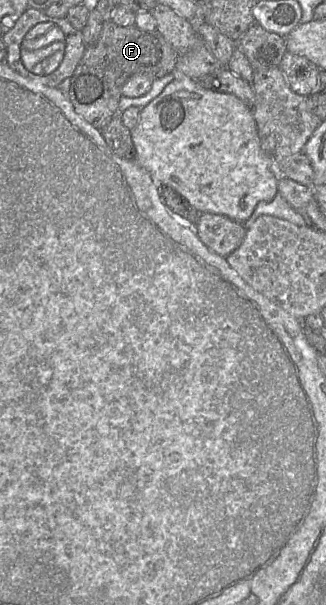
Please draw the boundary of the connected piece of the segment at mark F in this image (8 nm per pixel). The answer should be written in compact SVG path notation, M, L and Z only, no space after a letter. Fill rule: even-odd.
M112 21L104 22L97 41L85 47L81 61L72 76L68 78L70 80L68 98L75 112L101 131L113 117L120 114L119 103L123 96L122 87L132 75L147 74L153 79L166 76L175 71L178 56L178 52L156 29L144 31L135 25L119 26Z

